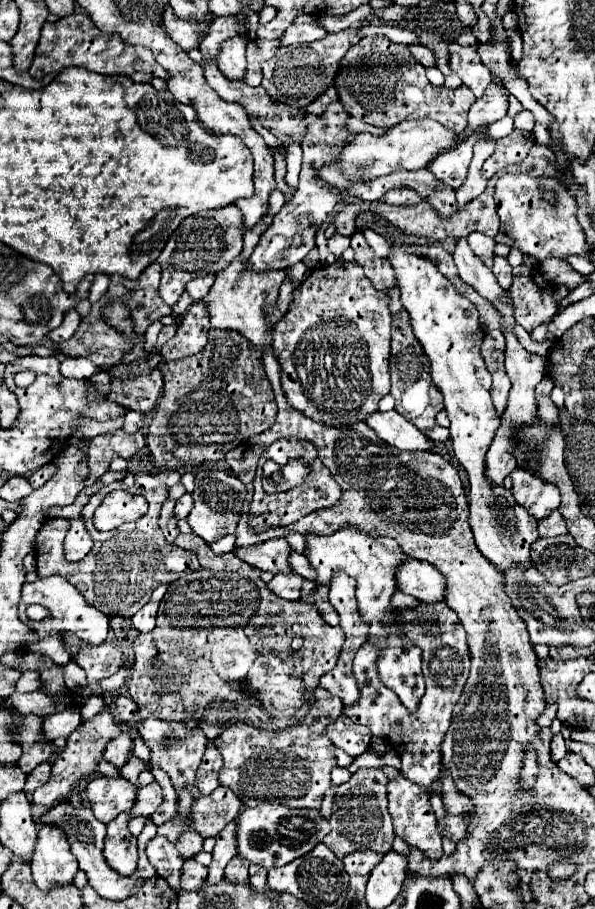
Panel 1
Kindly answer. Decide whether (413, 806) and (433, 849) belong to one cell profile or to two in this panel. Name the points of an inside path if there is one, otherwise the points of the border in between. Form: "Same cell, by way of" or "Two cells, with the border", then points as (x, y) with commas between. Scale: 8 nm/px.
Same cell, by way of (421, 830)

